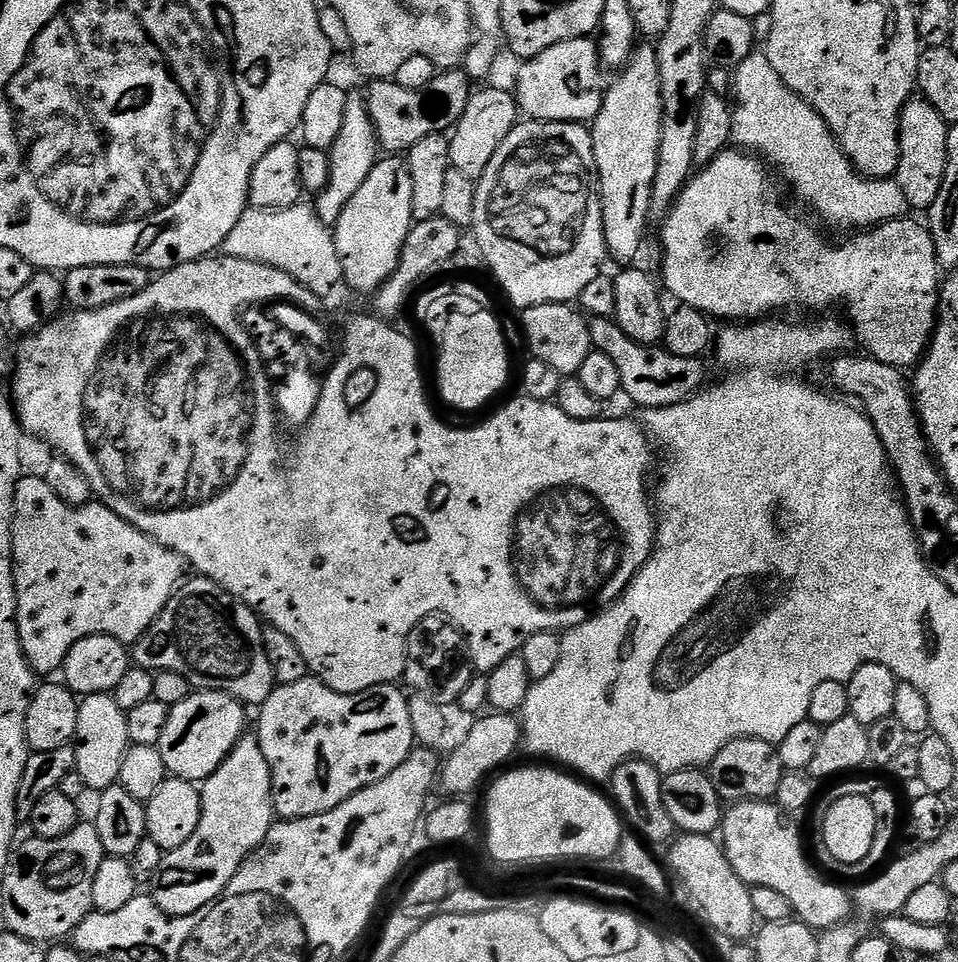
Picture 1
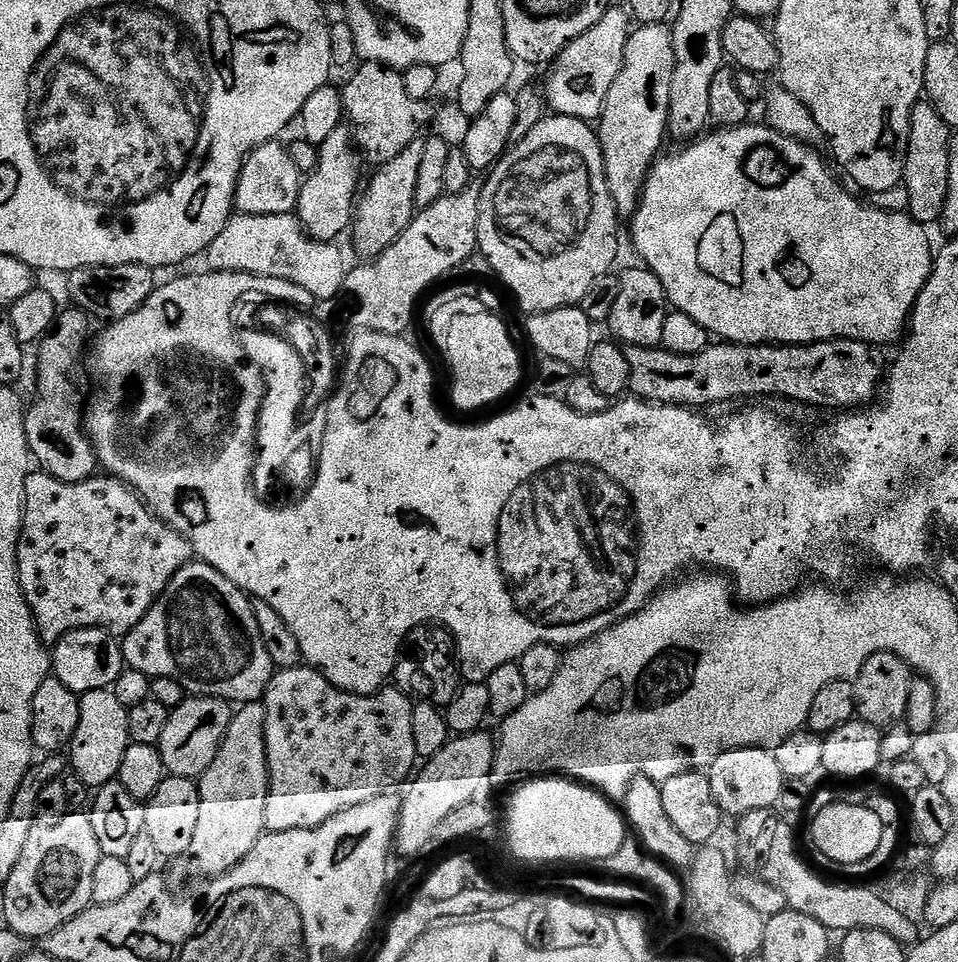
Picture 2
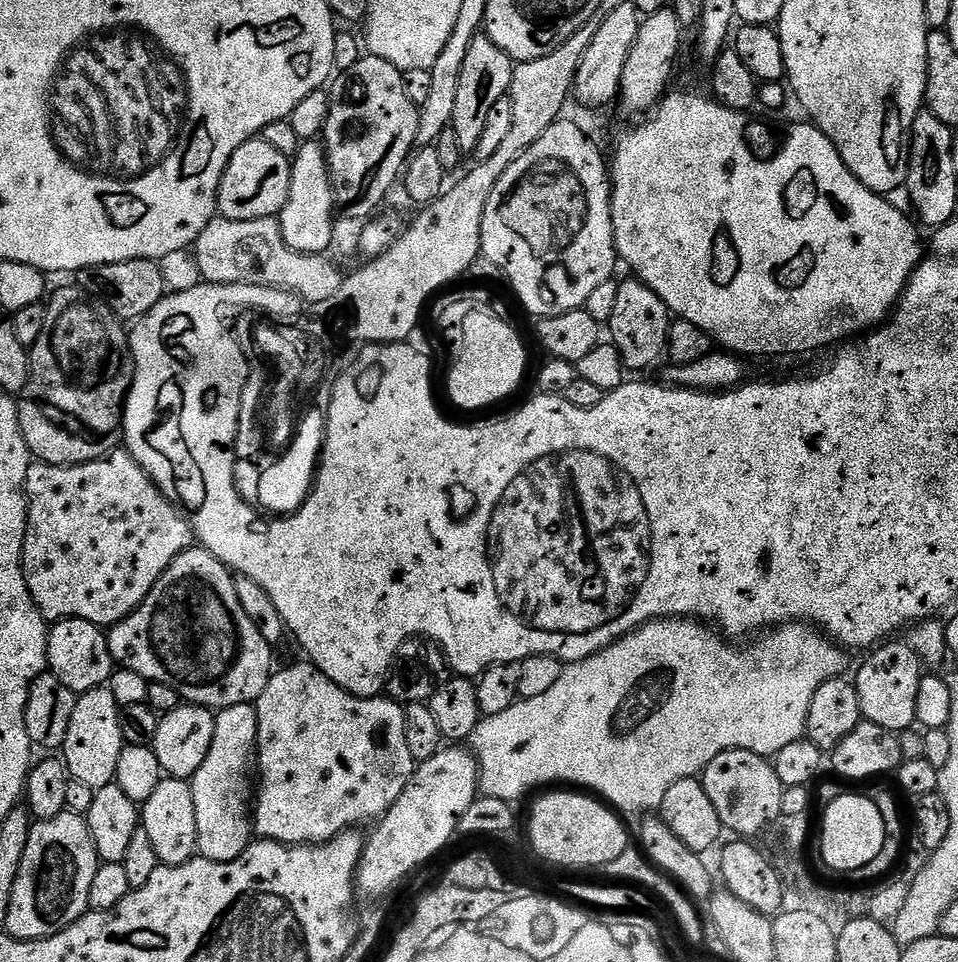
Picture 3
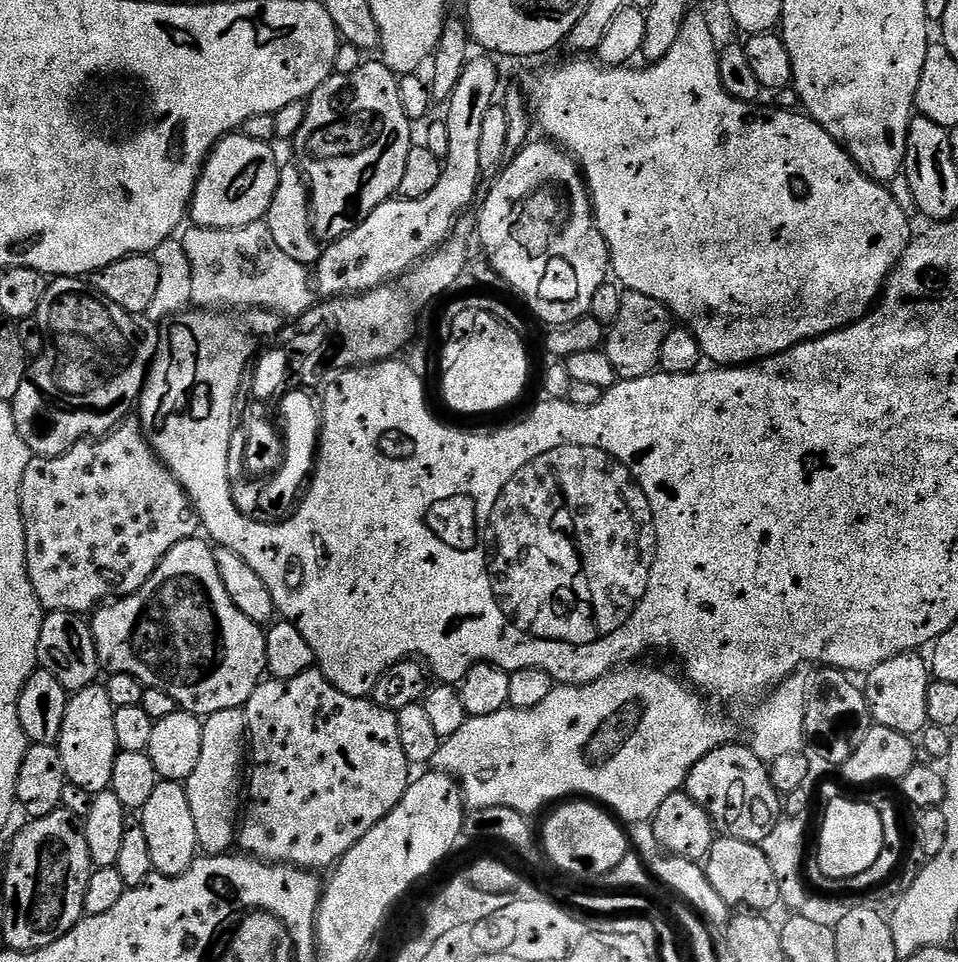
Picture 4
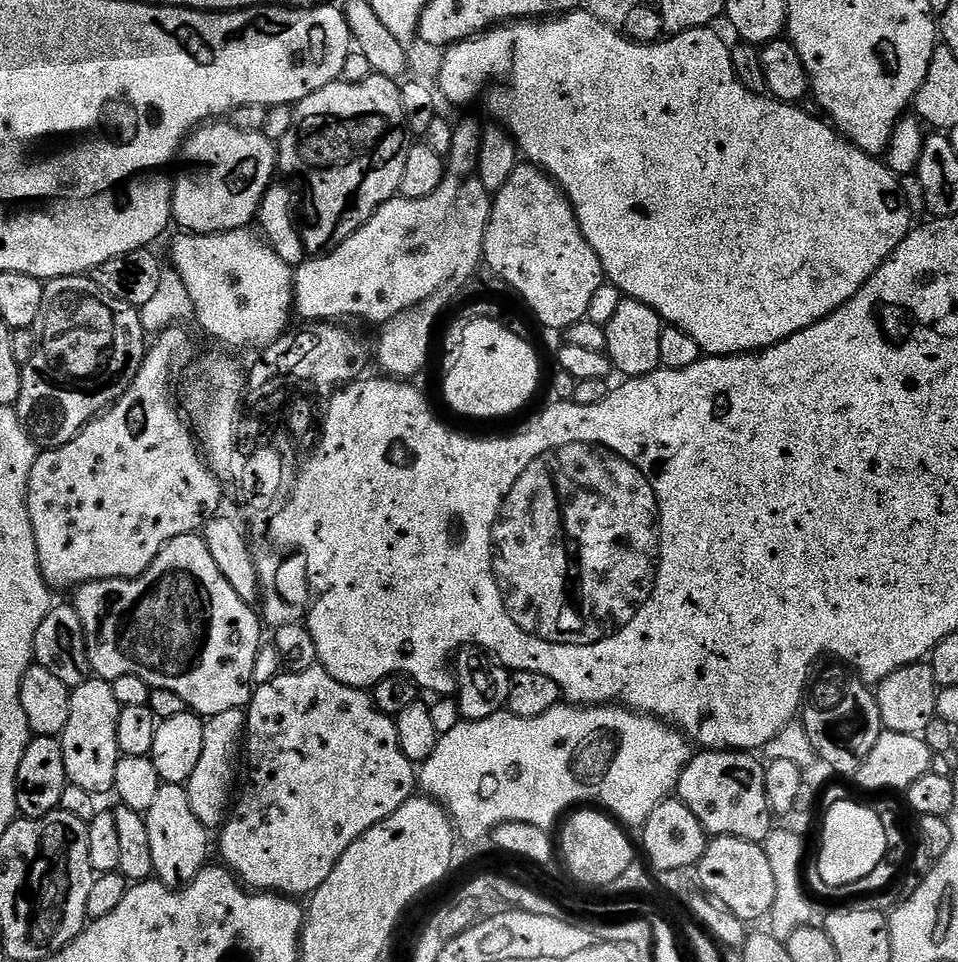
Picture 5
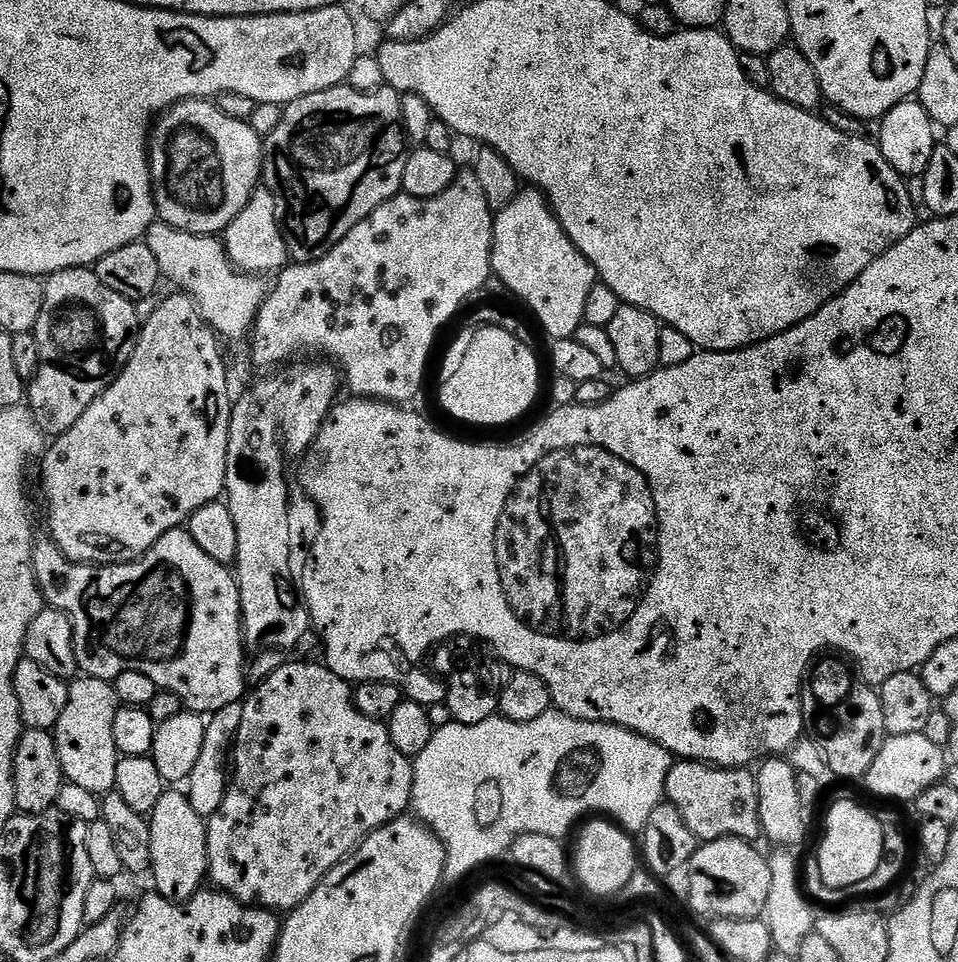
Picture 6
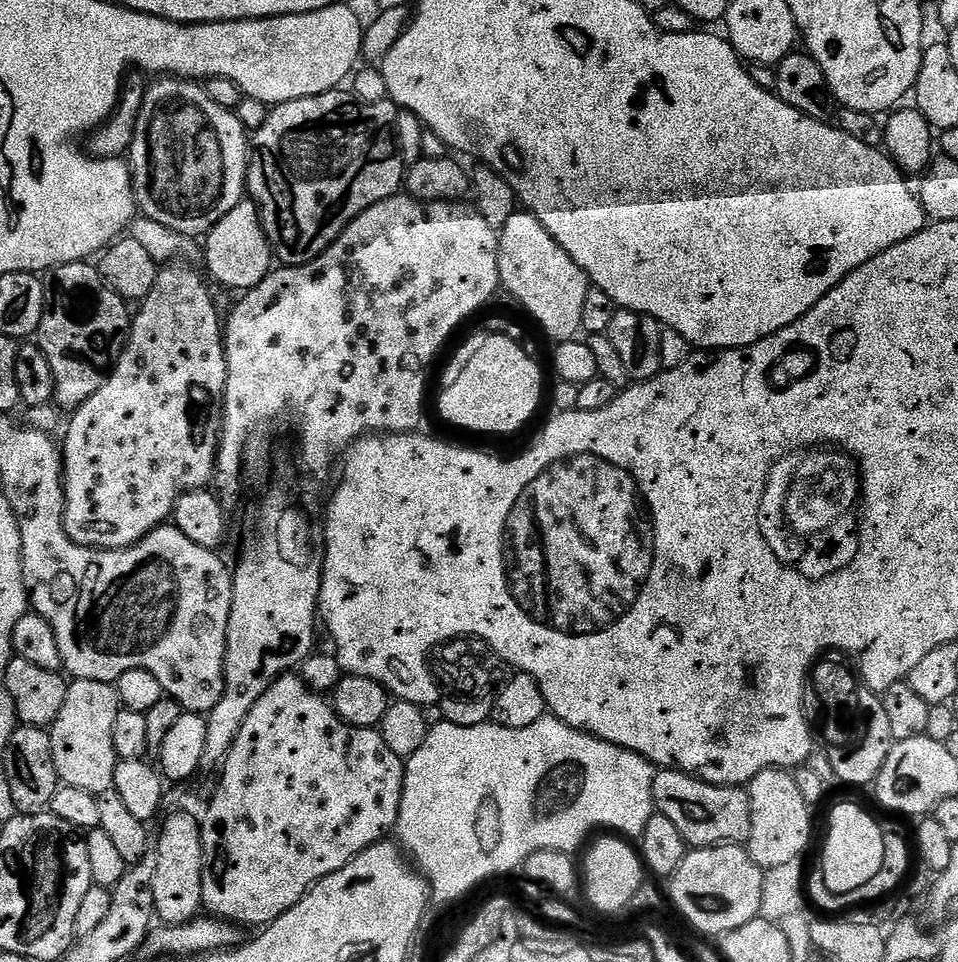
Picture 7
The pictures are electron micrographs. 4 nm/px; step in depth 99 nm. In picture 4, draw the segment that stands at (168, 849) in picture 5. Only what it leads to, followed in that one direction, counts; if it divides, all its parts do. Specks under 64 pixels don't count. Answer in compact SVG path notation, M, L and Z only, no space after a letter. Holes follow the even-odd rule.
M160 780L150 794L150 802L138 816L138 823L146 830L146 843L150 846L152 867L161 876L180 876L195 862L200 843L198 830L194 830L194 814L190 814L188 789L179 780Z

